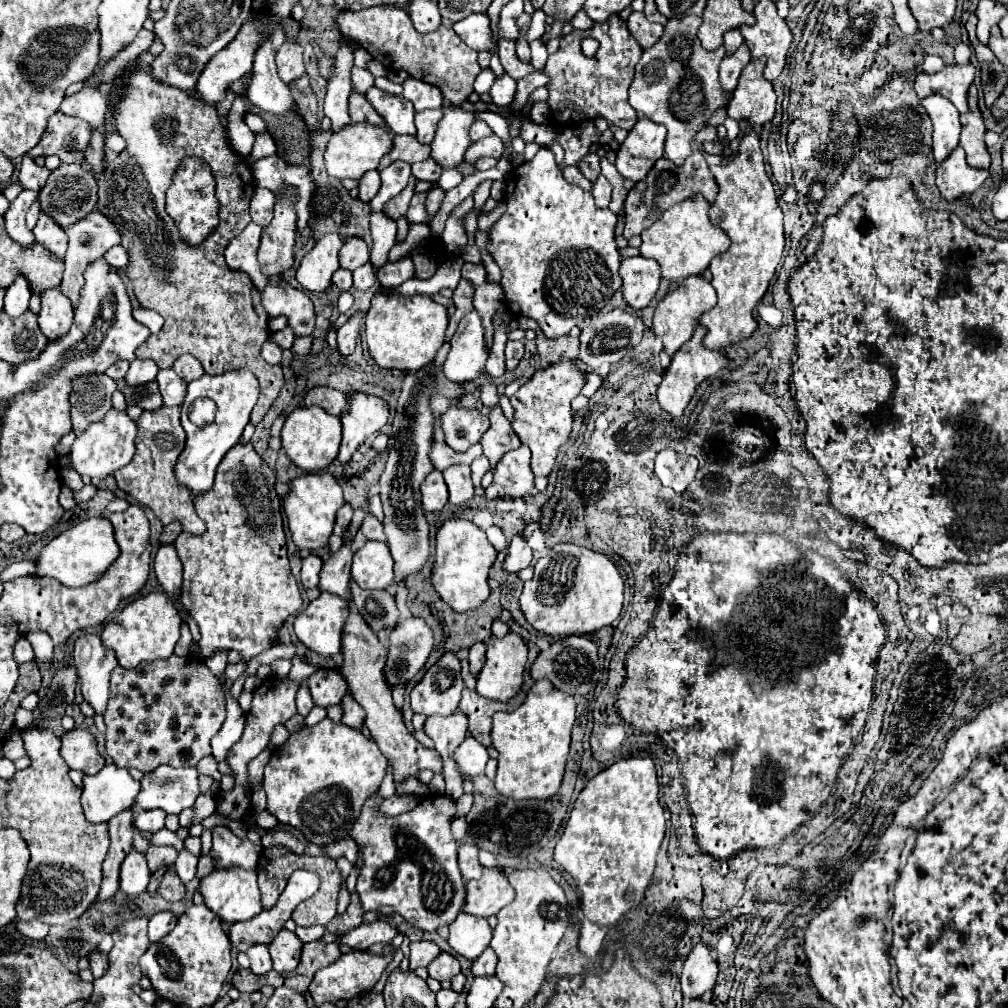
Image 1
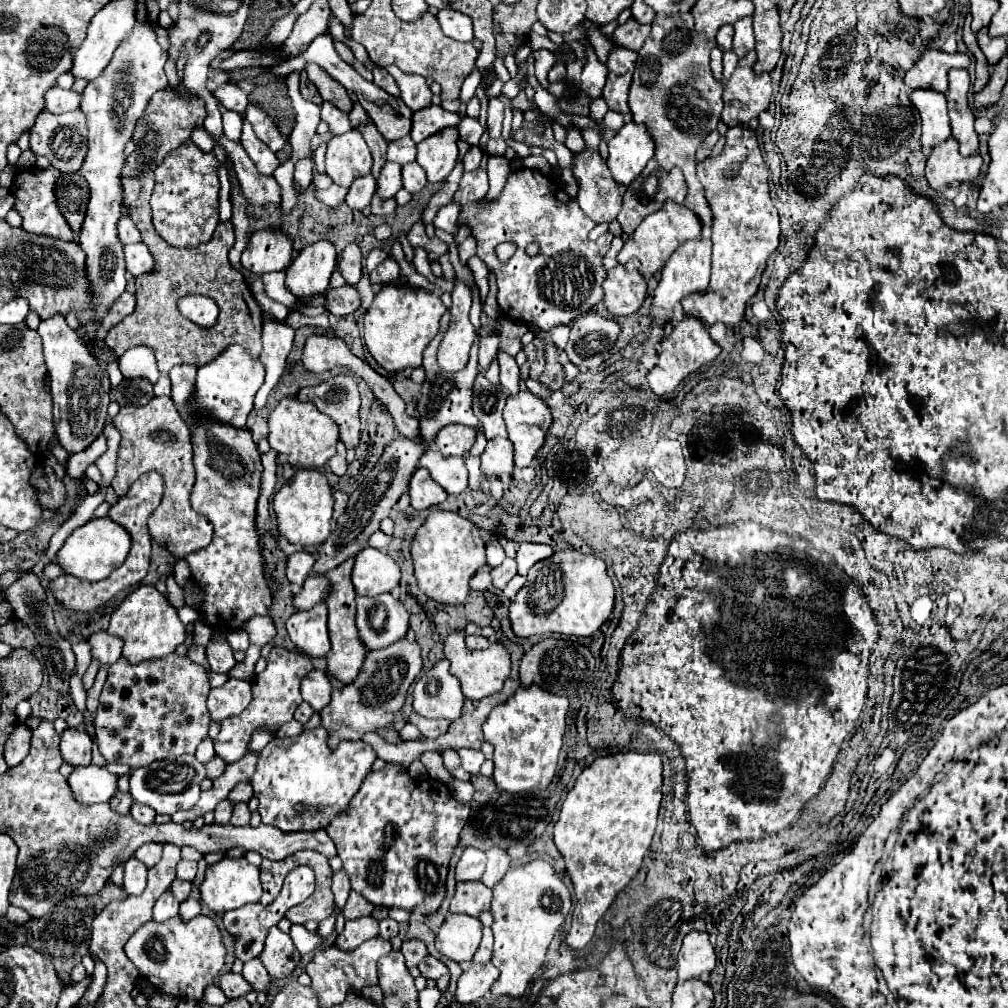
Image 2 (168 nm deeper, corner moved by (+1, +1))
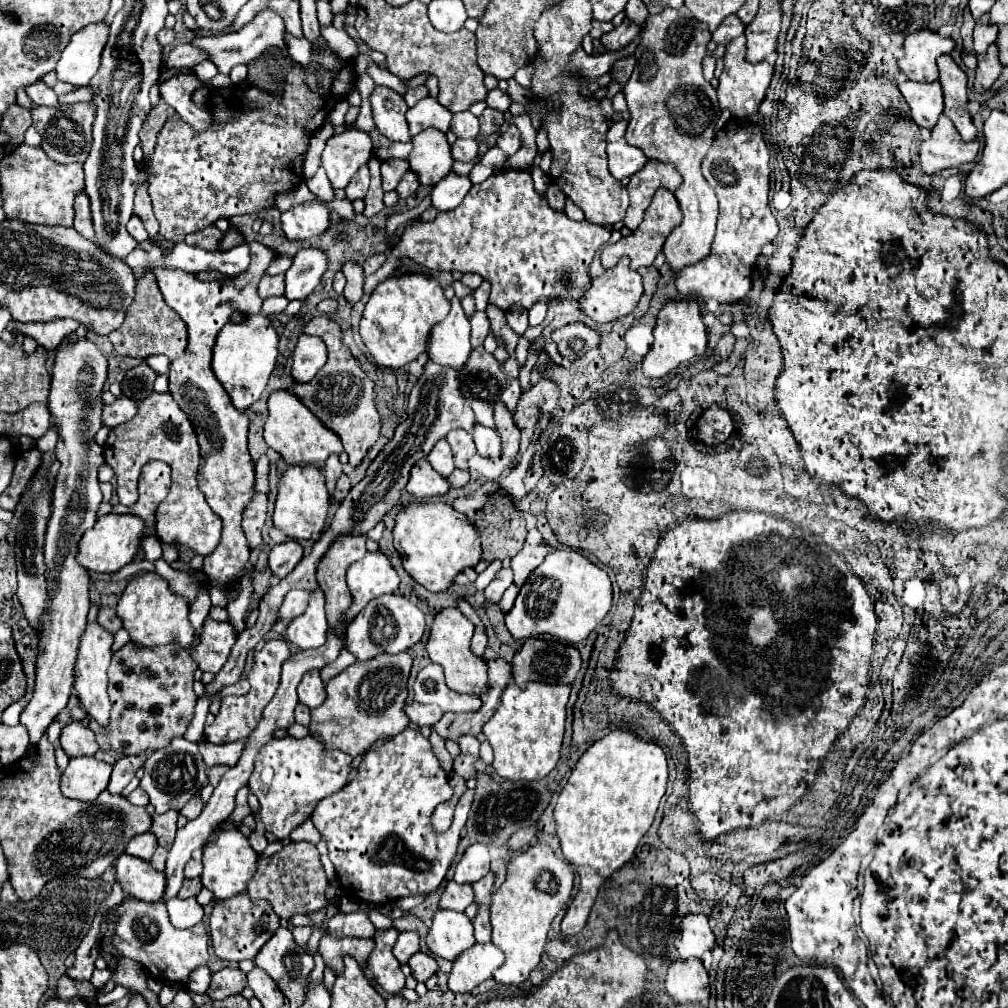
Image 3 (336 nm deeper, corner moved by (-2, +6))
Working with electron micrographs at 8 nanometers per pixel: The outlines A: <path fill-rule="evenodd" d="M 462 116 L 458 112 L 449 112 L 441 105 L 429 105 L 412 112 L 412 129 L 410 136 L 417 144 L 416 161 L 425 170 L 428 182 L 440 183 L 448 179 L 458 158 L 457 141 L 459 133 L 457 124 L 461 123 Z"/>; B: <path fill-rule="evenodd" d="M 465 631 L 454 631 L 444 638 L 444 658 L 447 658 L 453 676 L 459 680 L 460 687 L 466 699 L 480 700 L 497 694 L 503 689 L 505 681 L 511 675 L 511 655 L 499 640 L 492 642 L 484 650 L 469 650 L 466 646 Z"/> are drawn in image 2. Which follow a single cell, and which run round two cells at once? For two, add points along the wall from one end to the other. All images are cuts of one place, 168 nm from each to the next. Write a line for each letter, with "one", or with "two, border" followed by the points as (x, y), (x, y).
A: two, border (456, 127), (445, 126), (425, 137), (417, 144)
B: one

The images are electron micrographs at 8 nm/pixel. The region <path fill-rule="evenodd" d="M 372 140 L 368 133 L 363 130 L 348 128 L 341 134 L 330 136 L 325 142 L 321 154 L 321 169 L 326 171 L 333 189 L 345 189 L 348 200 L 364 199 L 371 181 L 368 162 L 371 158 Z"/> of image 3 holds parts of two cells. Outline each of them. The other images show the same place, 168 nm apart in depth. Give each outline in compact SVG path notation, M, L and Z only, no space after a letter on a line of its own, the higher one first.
M348 128L341 134L330 136L325 142L321 154L321 169L326 171L333 189L345 189L360 167L367 165L371 158L372 140L368 133L363 130Z
M367 165L360 167L354 177L350 179L348 186L346 186L346 197L348 200L354 201L356 199L364 199L369 189L371 181L370 171Z

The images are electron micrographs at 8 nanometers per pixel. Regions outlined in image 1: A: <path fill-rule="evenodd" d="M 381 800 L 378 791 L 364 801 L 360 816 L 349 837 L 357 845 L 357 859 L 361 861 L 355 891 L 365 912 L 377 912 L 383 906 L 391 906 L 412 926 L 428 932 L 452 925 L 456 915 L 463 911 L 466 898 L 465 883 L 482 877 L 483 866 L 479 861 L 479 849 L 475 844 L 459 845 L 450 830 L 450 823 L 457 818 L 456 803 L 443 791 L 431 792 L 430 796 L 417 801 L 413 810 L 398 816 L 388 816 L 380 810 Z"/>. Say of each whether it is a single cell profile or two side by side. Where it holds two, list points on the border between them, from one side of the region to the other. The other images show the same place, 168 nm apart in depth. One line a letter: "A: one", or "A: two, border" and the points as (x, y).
A: two, border (459, 845), (456, 850), (456, 860), (461, 878), (465, 882)

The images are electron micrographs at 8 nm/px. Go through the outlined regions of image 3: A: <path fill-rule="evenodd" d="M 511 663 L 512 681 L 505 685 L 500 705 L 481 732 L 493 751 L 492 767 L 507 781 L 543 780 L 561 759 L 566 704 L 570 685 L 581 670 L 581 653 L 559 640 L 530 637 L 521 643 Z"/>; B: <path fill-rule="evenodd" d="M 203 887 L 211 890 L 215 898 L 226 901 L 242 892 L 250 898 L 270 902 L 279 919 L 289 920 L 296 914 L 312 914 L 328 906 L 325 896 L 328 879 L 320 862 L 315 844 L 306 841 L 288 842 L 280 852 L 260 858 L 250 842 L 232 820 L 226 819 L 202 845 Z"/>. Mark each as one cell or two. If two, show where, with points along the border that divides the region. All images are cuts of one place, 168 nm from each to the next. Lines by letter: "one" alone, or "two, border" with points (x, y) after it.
A: two, border (512, 681), (521, 687), (530, 680), (569, 685)
B: two, border (259, 857), (256, 861), (256, 869), (247, 882), (245, 891)

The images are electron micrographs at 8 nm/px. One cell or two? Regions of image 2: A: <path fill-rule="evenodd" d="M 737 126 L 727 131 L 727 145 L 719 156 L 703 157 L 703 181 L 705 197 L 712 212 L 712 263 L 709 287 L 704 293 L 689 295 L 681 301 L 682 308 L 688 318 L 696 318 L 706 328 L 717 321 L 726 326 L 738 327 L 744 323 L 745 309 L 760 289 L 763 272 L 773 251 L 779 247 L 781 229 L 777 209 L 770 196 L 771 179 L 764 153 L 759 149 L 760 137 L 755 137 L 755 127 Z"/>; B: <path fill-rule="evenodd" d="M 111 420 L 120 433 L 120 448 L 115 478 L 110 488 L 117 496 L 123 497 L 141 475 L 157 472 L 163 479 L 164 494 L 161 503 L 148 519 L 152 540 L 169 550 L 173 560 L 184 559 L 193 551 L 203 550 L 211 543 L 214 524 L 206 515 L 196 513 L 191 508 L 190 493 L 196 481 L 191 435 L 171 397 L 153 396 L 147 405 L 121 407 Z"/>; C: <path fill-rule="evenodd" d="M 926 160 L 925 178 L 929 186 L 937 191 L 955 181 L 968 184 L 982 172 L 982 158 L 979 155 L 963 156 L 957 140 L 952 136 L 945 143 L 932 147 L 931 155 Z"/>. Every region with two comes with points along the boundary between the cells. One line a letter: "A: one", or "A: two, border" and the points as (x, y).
A: one
B: one
C: one

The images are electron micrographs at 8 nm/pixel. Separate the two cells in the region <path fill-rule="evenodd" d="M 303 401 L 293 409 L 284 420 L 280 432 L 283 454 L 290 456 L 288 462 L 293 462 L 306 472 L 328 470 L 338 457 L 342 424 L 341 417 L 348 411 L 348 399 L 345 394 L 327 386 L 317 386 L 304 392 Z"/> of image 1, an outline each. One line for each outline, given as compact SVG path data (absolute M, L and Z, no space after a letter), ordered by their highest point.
M317 386L304 392L301 404L320 406L328 415L343 417L348 411L348 399L345 394L327 386Z
M300 403L286 415L283 425L279 438L283 454L286 450L286 454L290 456L288 462L293 462L306 472L325 471L336 462L342 437L341 417L328 415L320 406Z

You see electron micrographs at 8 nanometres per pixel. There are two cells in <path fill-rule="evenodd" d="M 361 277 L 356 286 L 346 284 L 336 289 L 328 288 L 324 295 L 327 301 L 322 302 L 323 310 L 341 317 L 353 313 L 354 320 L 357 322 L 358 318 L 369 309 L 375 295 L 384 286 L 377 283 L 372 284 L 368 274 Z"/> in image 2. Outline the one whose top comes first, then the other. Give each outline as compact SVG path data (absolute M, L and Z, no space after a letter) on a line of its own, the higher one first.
M368 274L362 275L362 278L359 280L359 283L355 286L355 289L358 290L357 293L361 296L362 303L360 307L353 312L354 320L357 322L358 318L361 315L364 315L367 309L369 309L375 295L381 291L384 285L379 285L377 283L371 283Z
M349 284L336 289L328 288L324 295L327 301L322 302L323 310L341 317L352 314L362 303L361 296L357 292L355 286Z

